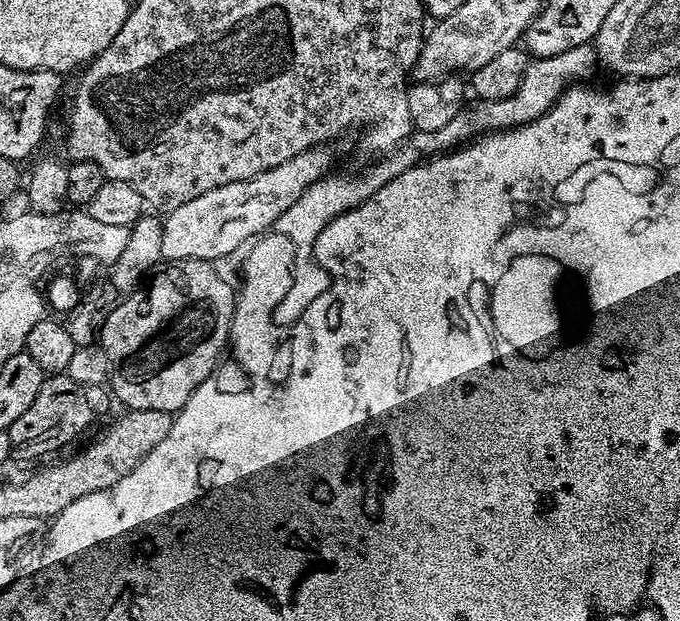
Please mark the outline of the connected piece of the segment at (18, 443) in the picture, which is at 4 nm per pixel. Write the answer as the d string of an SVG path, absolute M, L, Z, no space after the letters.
M67 374L49 375L42 382L42 390L38 390L38 398L34 398L30 407L8 427L13 453L24 460L32 460L35 456L44 456L47 452L66 447L107 410L108 400L110 392L105 385L82 386Z

